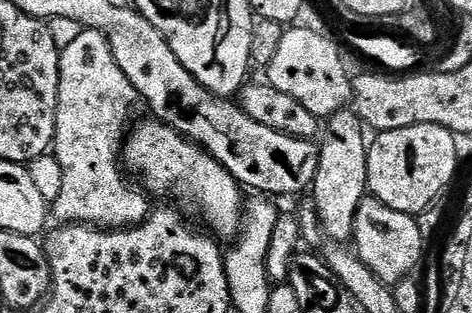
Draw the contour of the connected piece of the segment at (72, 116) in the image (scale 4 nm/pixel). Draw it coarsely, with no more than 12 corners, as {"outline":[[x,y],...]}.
{"outline":[[103,35],[58,51],[64,225],[127,224],[118,162],[130,81]]}

